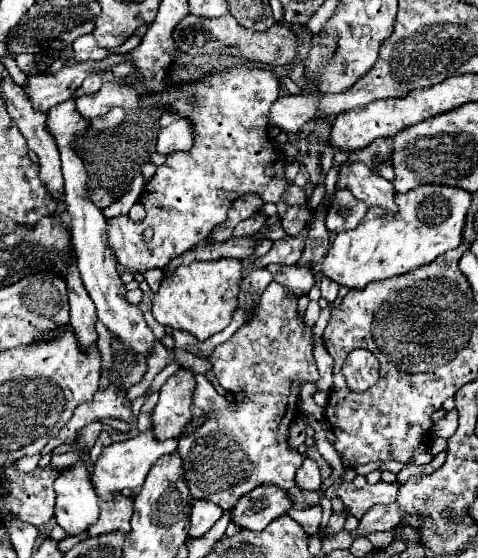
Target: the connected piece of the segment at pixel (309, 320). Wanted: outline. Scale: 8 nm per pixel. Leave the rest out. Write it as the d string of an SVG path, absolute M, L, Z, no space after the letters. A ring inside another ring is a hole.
M310 301L308 304L308 308L305 312L303 317L304 323L307 326L313 327L314 324L317 322L319 315L320 315L320 307L317 301Z

